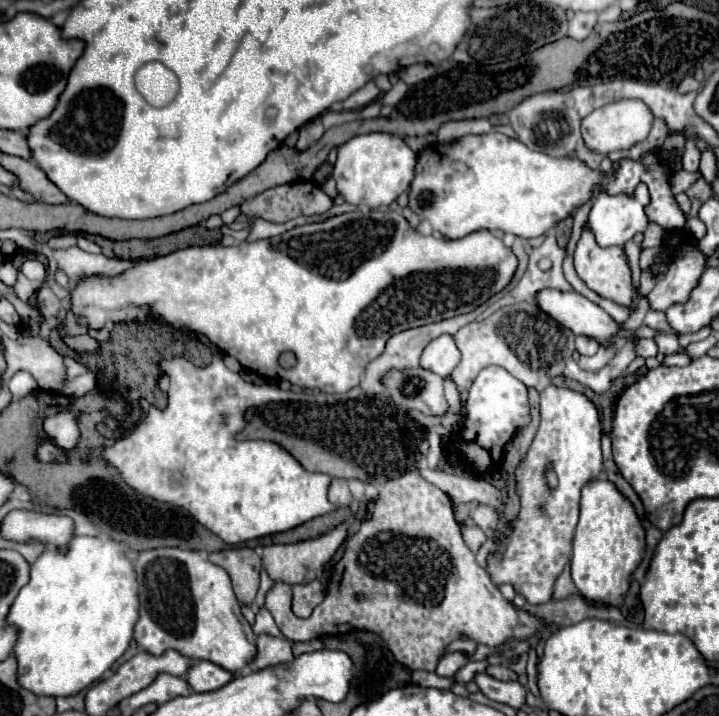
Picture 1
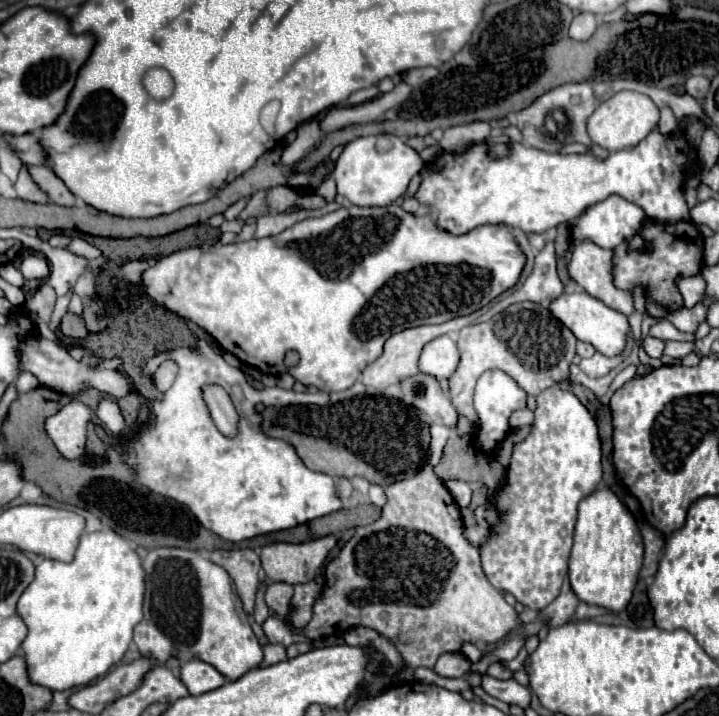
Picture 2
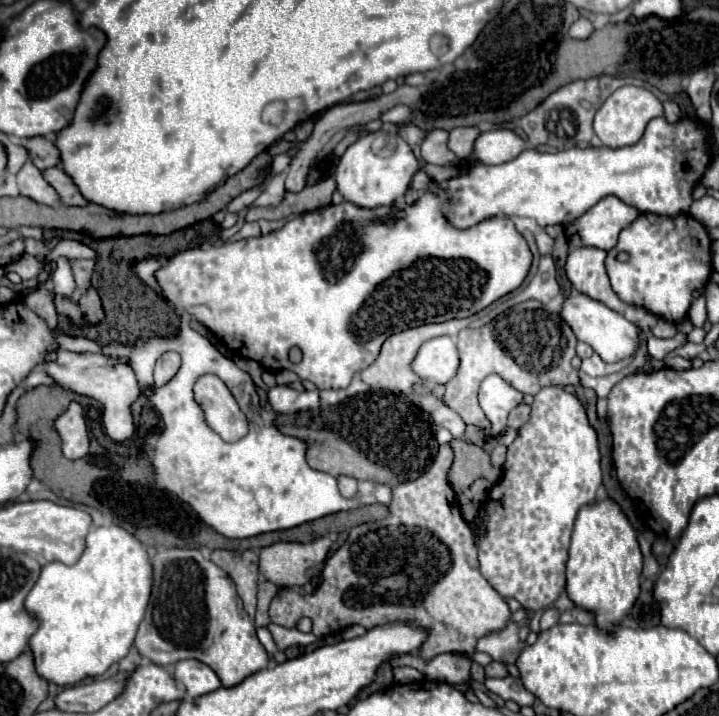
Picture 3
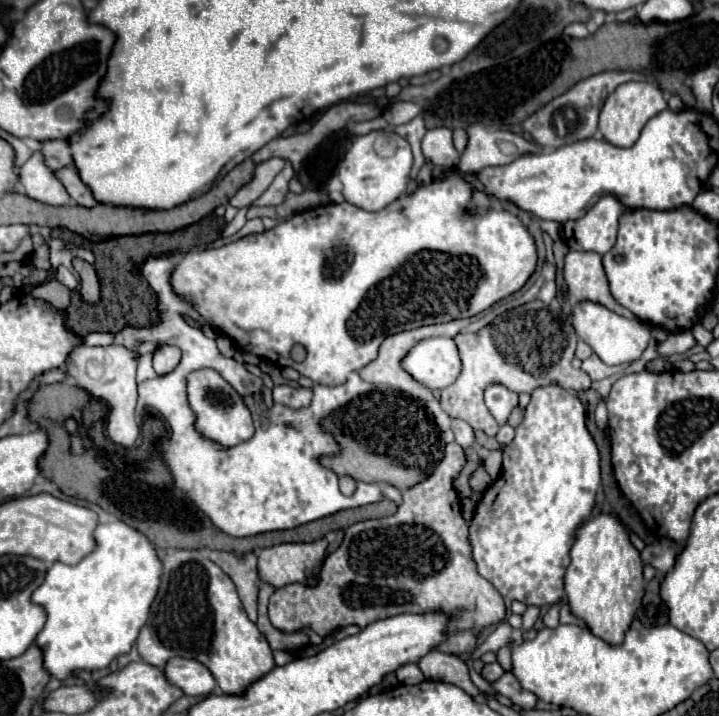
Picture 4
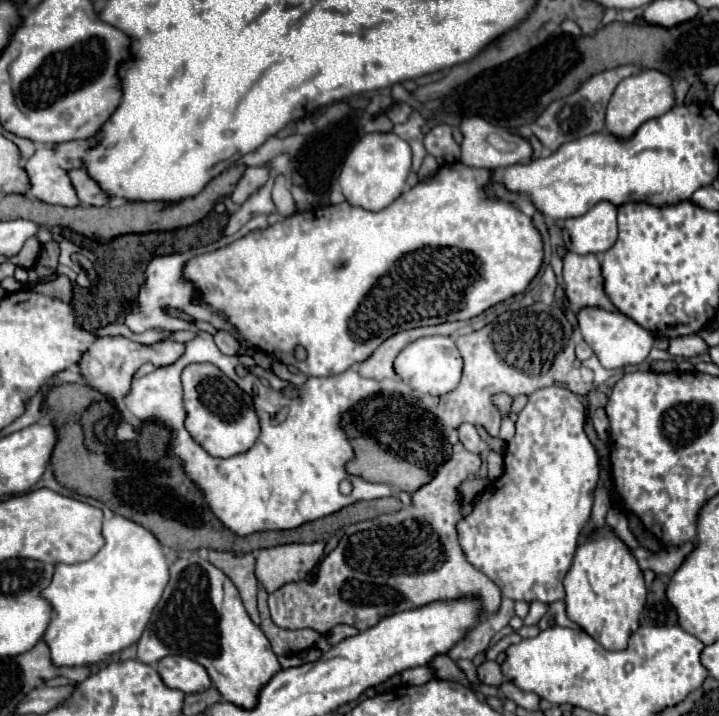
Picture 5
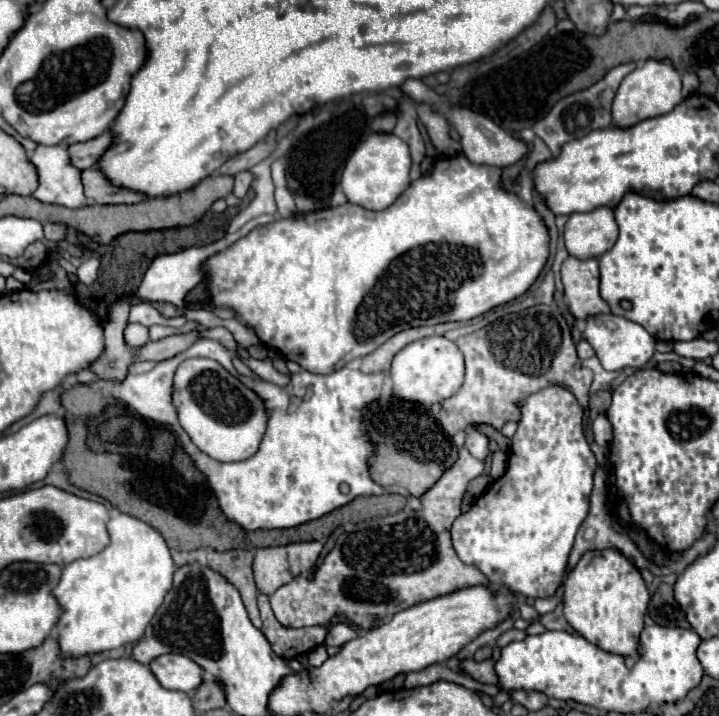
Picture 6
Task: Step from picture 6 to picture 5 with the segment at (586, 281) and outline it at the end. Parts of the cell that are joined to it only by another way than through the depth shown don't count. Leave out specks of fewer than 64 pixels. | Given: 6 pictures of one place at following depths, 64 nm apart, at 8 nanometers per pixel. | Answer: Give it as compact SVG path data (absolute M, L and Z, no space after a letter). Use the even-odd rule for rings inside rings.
M568 252L564 256L564 282L566 296L576 308L598 306L610 312L618 312L618 308L604 292L604 276L600 268L600 258L596 254Z

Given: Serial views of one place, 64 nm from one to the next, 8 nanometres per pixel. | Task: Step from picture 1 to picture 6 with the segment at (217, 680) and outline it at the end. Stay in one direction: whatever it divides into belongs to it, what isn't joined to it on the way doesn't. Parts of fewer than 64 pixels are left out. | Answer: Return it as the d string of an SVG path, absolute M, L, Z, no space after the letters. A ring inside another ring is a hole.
M164 654L150 664L158 682L168 690L190 692L196 690L202 680L202 668L182 654Z

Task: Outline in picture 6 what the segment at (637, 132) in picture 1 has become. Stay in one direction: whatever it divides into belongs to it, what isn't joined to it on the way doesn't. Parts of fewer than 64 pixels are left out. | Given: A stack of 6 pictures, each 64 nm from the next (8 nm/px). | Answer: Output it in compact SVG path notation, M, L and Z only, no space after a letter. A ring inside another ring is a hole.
M646 60L644 66L638 66L634 72L630 72L622 80L622 84L614 96L614 102L612 102L612 120L620 128L634 126L640 120L668 114L680 102L682 102L680 74L674 70L674 66L668 60L664 60L664 62Z

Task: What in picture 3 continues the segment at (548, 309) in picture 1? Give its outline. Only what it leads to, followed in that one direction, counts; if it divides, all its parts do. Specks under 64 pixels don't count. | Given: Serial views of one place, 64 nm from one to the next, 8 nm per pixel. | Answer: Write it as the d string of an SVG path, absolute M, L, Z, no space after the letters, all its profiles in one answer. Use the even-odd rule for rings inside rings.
M580 292L568 296L562 302L560 316L574 330L576 338L580 342L590 344L594 348L594 352L604 362L618 362L618 360L630 356L636 350L636 346L638 346L638 330L636 330L636 326L630 320L626 320L618 312L612 312L606 304L600 304L598 300L592 300L590 296L584 296Z

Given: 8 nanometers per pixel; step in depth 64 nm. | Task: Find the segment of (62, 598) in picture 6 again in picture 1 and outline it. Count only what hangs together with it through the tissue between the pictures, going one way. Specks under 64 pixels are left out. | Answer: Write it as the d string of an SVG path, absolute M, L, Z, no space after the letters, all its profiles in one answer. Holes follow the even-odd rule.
M74 536L68 544L68 550L66 552L60 552L58 548L46 548L38 560L34 564L30 564L30 582L20 588L14 604L10 606L10 612L6 616L6 624L8 626L14 626L18 628L18 638L16 638L16 644L12 648L14 656L16 656L16 662L18 662L18 680L20 680L20 686L22 688L28 688L28 692L36 692L38 696L76 696L78 692L86 690L90 684L98 682L102 678L102 674L106 670L112 668L112 664L126 652L130 640L132 640L132 628L138 620L138 592L136 592L136 576L134 576L134 568L132 568L132 562L126 558L126 552L124 552L124 544L120 542L114 542L110 540L108 536Z

